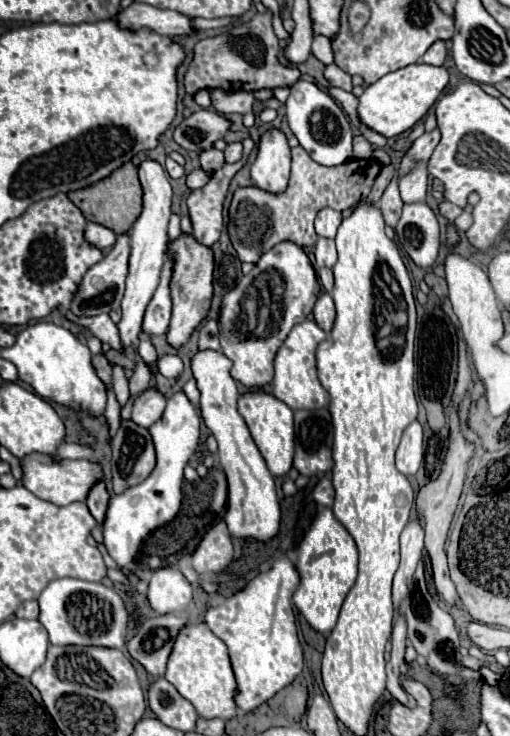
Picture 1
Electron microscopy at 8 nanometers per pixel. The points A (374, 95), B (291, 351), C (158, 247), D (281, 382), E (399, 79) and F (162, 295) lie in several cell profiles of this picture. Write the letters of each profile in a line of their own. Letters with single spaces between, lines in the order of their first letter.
A E
B D
C
F

